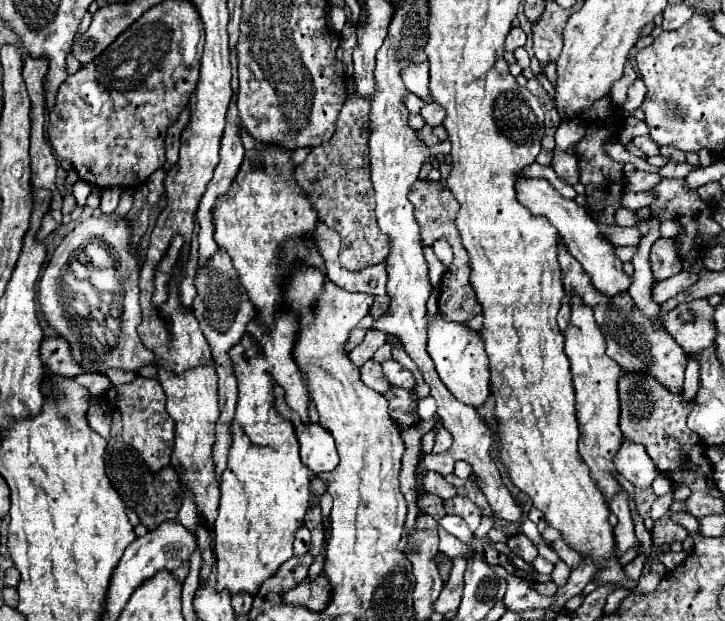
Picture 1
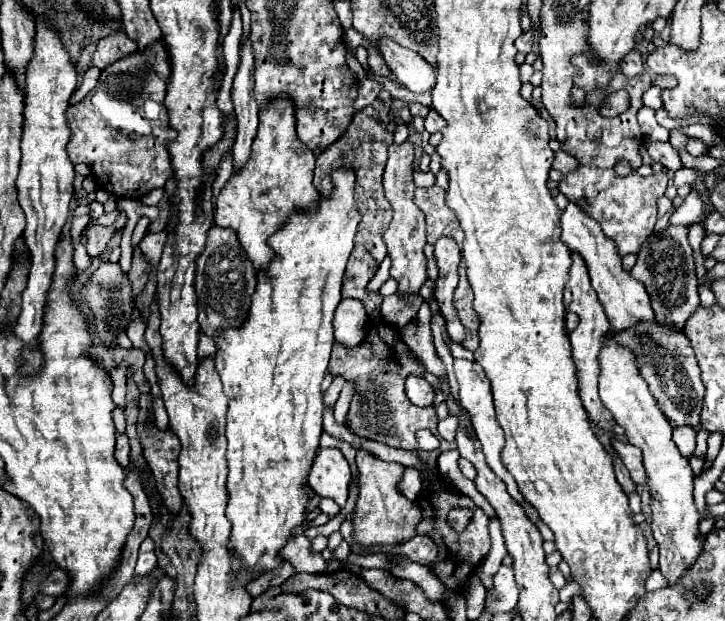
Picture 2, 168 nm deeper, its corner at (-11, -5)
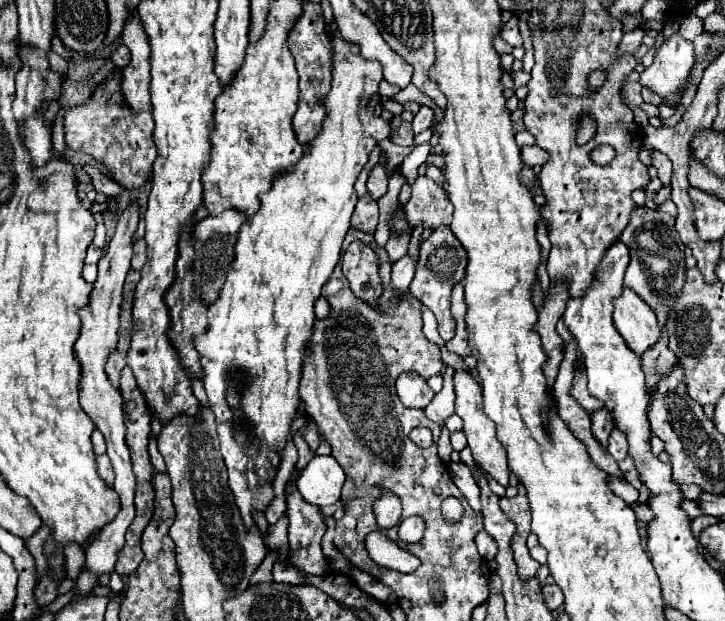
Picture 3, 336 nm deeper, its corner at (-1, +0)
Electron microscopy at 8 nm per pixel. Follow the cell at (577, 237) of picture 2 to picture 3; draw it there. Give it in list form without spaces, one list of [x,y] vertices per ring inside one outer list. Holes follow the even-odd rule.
[[[622,288],[622,294],[612,300],[614,326],[622,334],[624,342],[636,354],[642,354],[652,346],[660,334],[656,314],[648,304],[630,288]]]

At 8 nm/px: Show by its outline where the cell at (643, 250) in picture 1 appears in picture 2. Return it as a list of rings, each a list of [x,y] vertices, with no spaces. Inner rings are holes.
[[[690,191],[690,195],[684,199],[684,203],[672,215],[670,225],[694,225],[694,223],[700,223],[702,213],[704,213],[702,197],[696,191]]]

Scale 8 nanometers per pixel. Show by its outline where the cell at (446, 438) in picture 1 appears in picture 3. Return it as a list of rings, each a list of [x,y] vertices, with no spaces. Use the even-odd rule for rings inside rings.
[[[452,368],[446,370],[444,374],[444,386],[442,390],[434,396],[434,400],[428,405],[428,408],[424,408],[426,416],[436,422],[436,424],[442,424],[446,418],[450,418],[455,413],[455,390],[454,384],[452,384]]]

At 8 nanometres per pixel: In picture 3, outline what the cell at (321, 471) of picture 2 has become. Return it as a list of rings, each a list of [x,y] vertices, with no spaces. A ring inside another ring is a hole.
[[[314,456],[296,480],[302,498],[320,508],[330,506],[340,498],[342,484],[344,470],[334,456]]]

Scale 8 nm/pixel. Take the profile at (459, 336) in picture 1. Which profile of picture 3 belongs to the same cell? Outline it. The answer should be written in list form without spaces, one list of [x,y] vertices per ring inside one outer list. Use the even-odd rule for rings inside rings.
[[[454,370],[454,388],[456,388],[456,414],[464,420],[464,434],[468,440],[468,446],[472,450],[474,462],[486,470],[498,484],[506,486],[508,484],[508,464],[506,464],[506,452],[502,450],[502,444],[496,442],[496,434],[494,434],[494,422],[490,422],[490,418],[486,418],[484,410],[482,410],[482,388],[480,384],[472,378],[472,374],[468,370]]]

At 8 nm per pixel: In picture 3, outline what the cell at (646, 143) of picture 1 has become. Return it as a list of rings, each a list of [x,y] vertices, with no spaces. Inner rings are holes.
[[[652,150],[652,166],[658,170],[658,178],[666,186],[670,182],[670,174],[672,174],[670,158],[666,158],[666,154],[660,154],[658,150]]]

